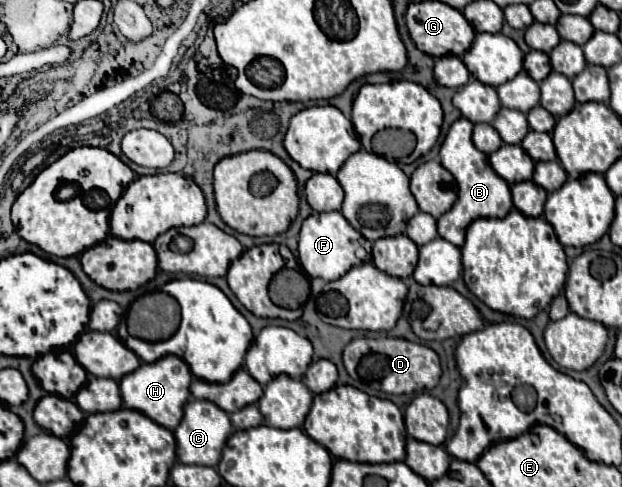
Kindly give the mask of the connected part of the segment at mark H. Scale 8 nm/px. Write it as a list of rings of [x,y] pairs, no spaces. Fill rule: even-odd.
[[[168,355],[154,363],[142,363],[134,373],[128,373],[120,381],[120,393],[128,409],[140,411],[148,415],[152,421],[156,421],[158,425],[174,431],[178,427],[178,421],[182,419],[184,405],[190,399],[190,383],[192,383],[192,373],[186,361]]]

